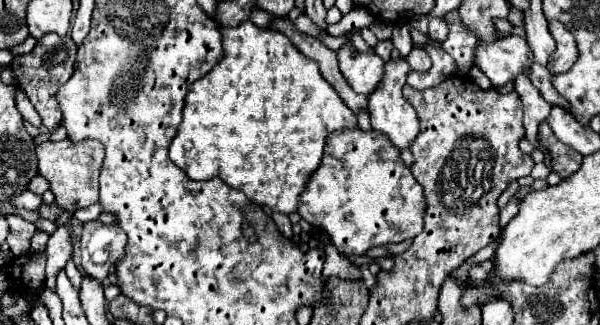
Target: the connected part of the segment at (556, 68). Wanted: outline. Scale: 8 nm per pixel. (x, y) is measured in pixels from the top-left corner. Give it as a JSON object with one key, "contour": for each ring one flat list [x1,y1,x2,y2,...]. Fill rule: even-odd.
{"contour":[[548,20,548,28,552,38,556,40,556,50,552,54,552,62,550,62,550,70,554,74,562,74,566,72,578,58,578,48,576,48,576,40,572,36,572,32,558,20]]}

